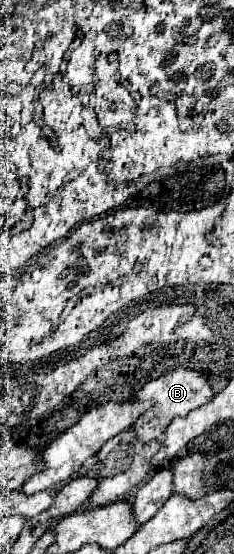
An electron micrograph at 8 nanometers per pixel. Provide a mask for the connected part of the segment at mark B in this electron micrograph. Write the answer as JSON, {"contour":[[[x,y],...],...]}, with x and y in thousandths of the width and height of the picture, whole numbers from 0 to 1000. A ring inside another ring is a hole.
{"contour":[[[726,670],[726,673],[692,677],[684,684],[624,691],[607,702],[590,702],[564,713],[564,724],[650,724],[658,735],[632,738],[615,749],[598,749],[590,760],[556,774],[581,782],[581,789],[598,789],[598,796],[684,792],[701,774],[718,771],[718,764],[744,753],[795,753],[821,738],[846,738],[855,731],[889,727],[889,720],[906,713],[915,709],[906,709],[889,688],[872,681],[855,681],[838,670]]]}

